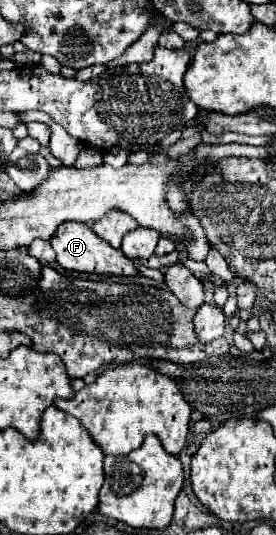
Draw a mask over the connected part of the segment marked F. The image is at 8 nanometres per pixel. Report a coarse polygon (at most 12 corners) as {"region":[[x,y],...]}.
{"region":[[62,223],[50,243],[62,269],[138,273],[90,225]]}

